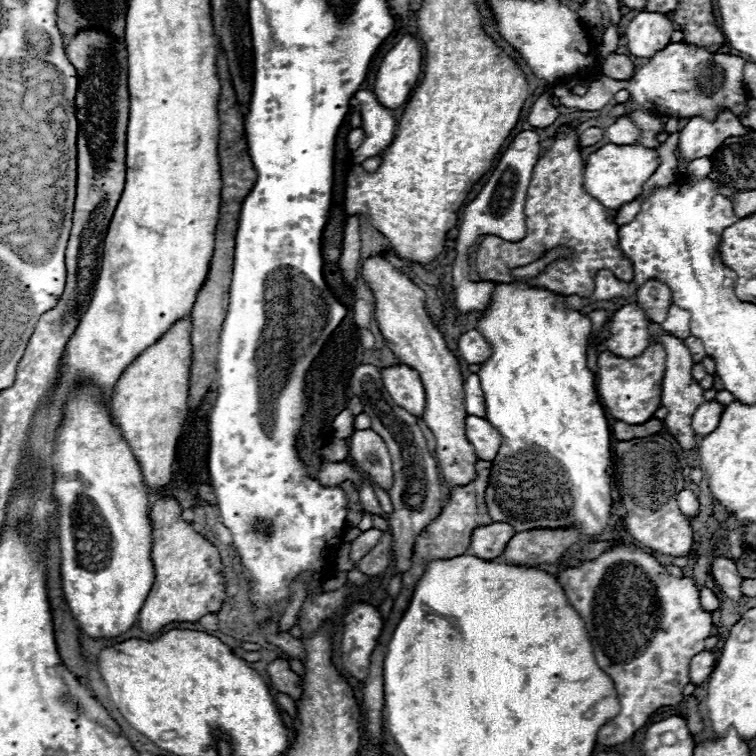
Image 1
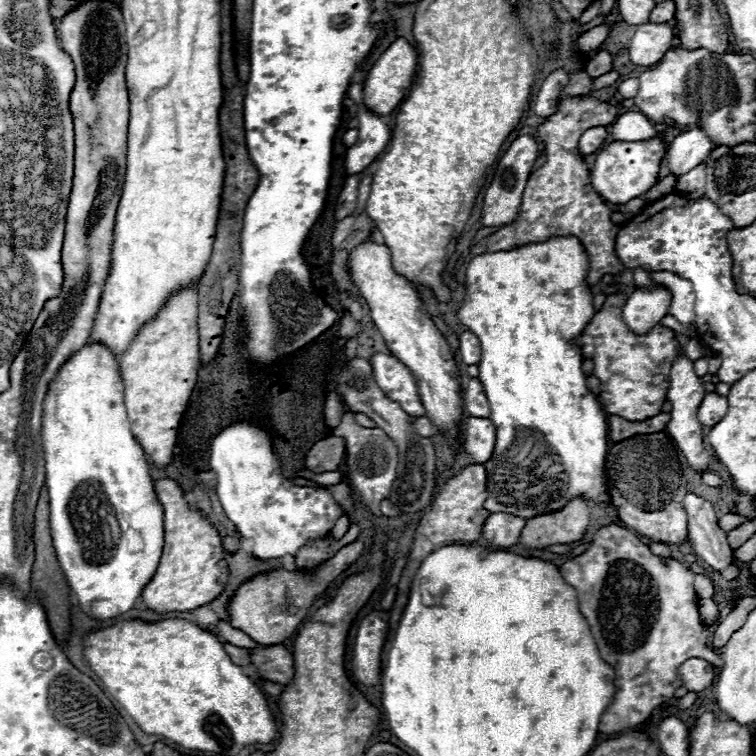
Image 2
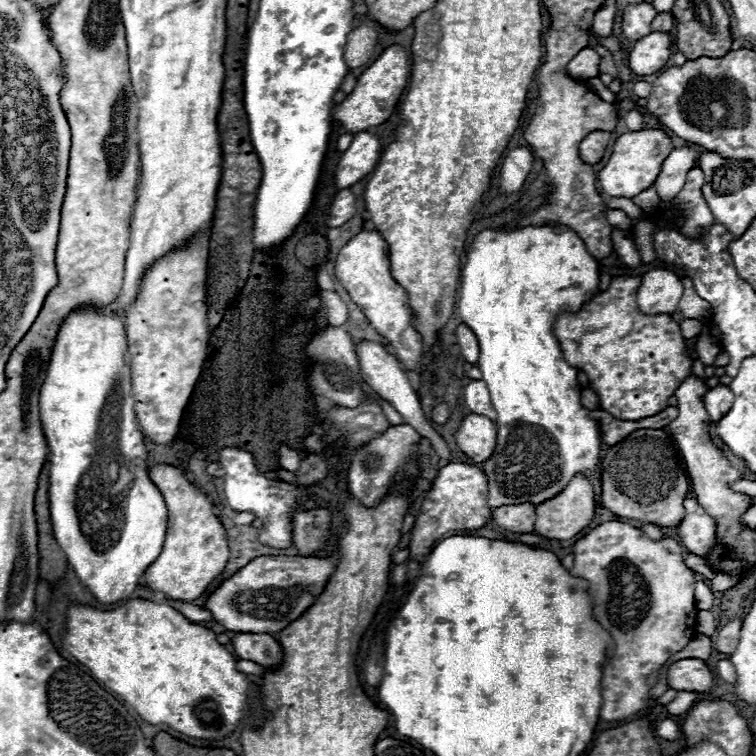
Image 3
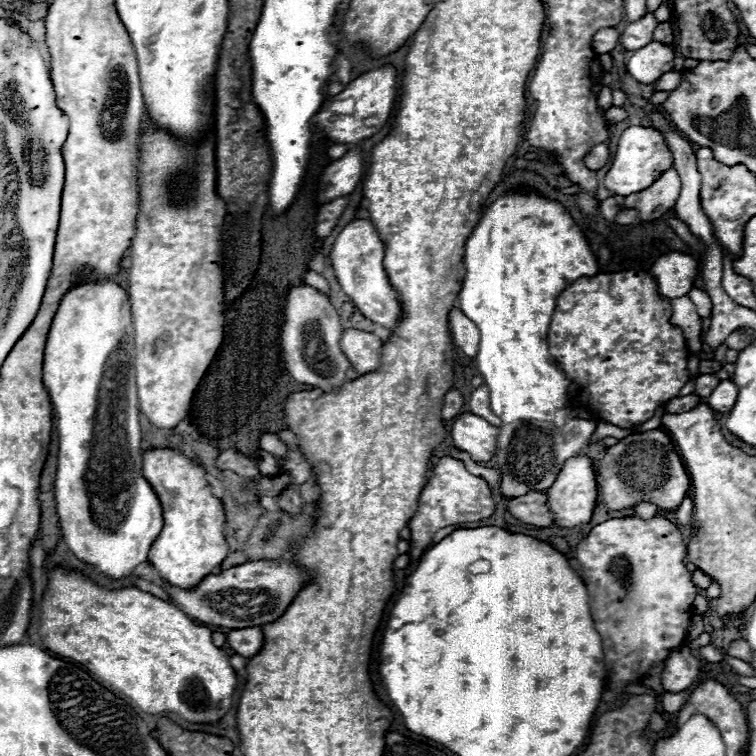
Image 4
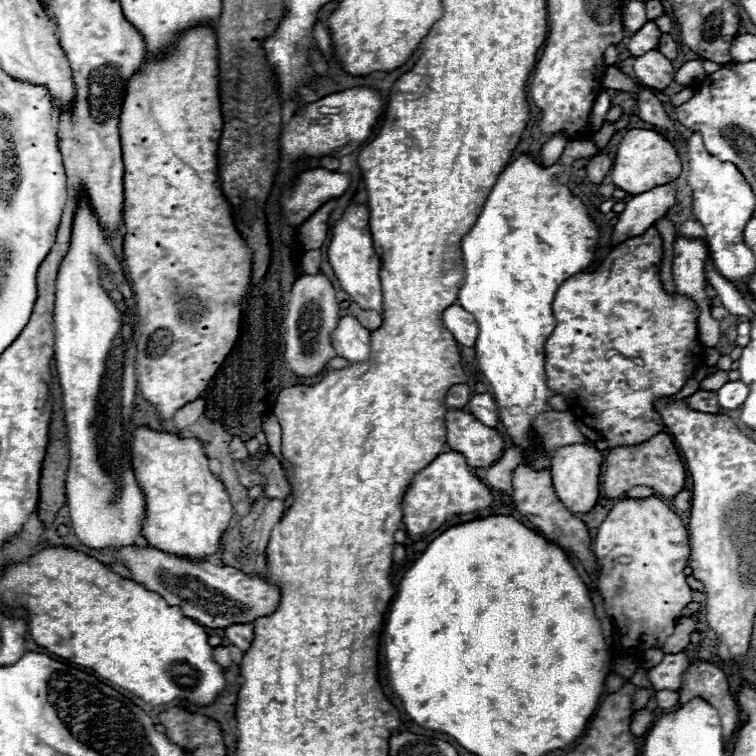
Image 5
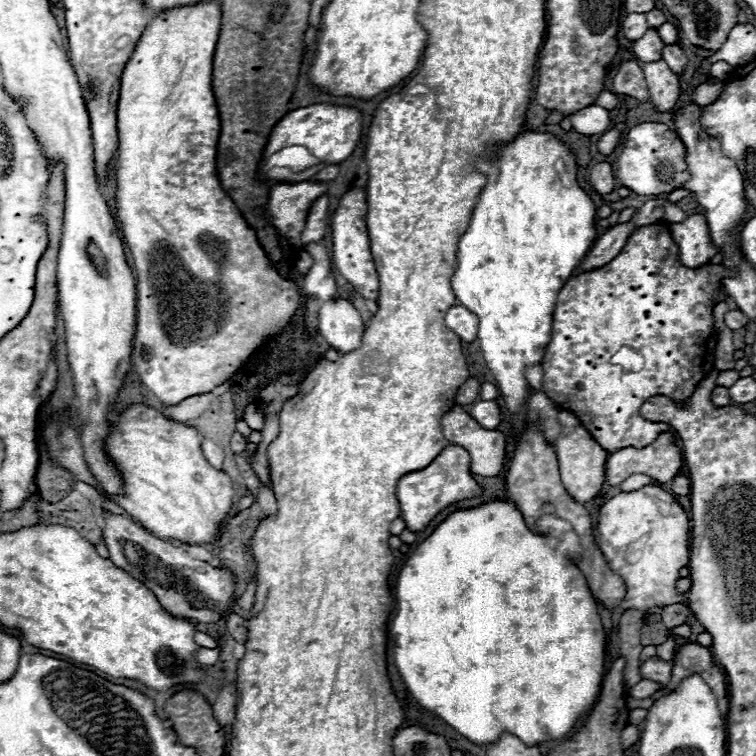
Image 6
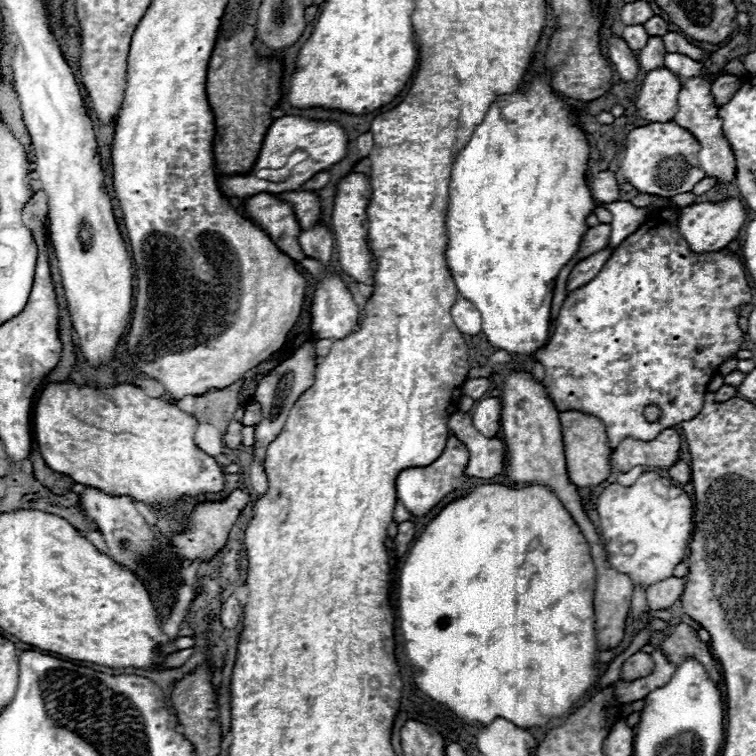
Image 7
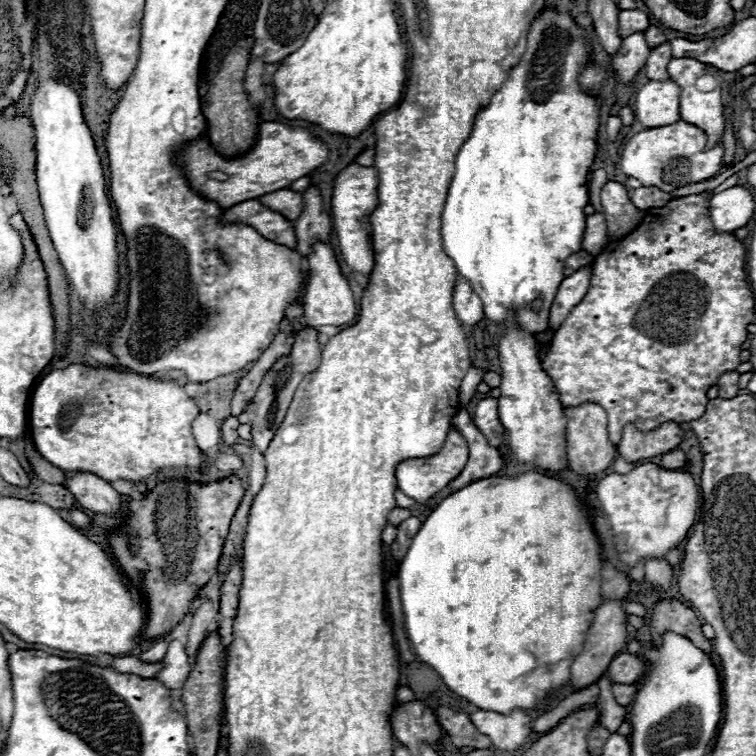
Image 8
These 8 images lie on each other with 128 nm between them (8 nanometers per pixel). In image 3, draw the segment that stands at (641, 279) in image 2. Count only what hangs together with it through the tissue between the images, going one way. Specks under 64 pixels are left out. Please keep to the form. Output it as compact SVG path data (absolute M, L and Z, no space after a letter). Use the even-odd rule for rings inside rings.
M612 230L612 242L614 242L614 250L618 252L618 256L622 258L624 264L628 264L630 268L638 268L642 264L640 260L640 254L636 252L634 248L634 242L630 240L630 234L628 232L622 232L622 230Z

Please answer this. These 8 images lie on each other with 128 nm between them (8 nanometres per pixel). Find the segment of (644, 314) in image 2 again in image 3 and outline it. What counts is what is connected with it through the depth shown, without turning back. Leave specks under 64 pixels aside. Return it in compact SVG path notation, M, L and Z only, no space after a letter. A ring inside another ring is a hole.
M656 268L642 276L642 284L636 292L636 302L640 304L640 312L646 316L674 314L682 290L682 282L672 270Z

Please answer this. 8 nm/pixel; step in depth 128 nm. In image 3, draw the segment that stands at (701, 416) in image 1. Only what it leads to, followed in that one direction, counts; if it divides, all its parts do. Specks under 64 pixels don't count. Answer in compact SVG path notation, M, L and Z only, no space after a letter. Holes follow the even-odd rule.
M728 386L710 388L704 394L704 408L706 408L710 420L718 422L732 408L732 400L734 400L734 394L732 394L732 390Z

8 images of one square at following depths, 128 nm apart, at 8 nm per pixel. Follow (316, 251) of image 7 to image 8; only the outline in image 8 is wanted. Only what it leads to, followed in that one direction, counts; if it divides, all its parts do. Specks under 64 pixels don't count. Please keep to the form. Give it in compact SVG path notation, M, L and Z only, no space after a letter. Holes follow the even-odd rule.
M310 186L304 192L304 212L294 222L297 252L305 257L312 252L312 246L316 242L328 242L332 234L332 222L330 216L324 212L322 198L316 186Z

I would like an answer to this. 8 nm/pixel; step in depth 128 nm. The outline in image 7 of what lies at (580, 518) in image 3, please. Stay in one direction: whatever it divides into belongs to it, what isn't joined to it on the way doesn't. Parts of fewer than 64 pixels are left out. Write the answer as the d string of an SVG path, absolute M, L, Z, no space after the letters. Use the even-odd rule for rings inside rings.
M560 412L562 424L562 442L564 442L564 458L568 468L568 478L578 488L592 488L604 482L610 476L610 456L612 448L608 446L608 436L602 422L594 416L582 412Z

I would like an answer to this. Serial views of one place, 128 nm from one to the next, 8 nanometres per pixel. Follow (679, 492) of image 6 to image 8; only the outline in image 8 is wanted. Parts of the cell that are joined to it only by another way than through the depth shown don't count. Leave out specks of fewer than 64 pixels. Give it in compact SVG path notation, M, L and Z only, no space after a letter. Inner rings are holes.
M672 450L660 458L660 464L668 470L676 470L676 468L682 468L686 464L686 456L682 450Z

